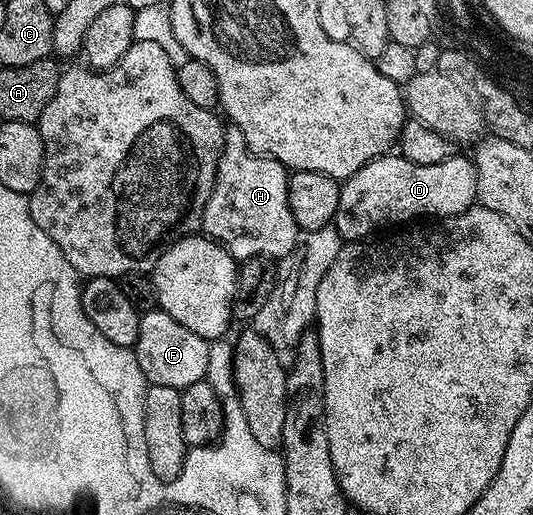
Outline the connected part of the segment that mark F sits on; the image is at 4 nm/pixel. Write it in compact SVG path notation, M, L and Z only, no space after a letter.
M163 309L145 310L139 321L139 339L133 346L134 360L140 363L140 371L144 371L150 385L183 390L192 387L192 383L206 380L211 342L196 335L196 331L188 331L184 323L176 323Z

